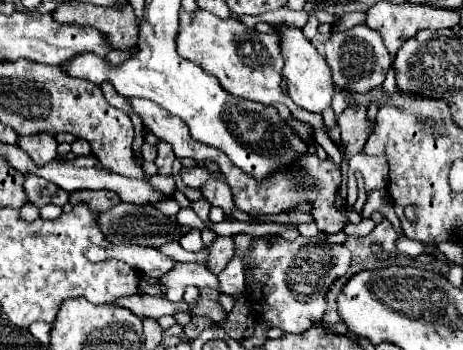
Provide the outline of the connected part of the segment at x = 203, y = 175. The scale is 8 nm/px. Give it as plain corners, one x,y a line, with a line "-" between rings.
198,166
198,168
194,168
194,170
190,170
190,172
184,172
184,184
186,186
190,186
190,188
200,188
200,186
204,186
208,180
212,178
212,174
204,168
204,166

